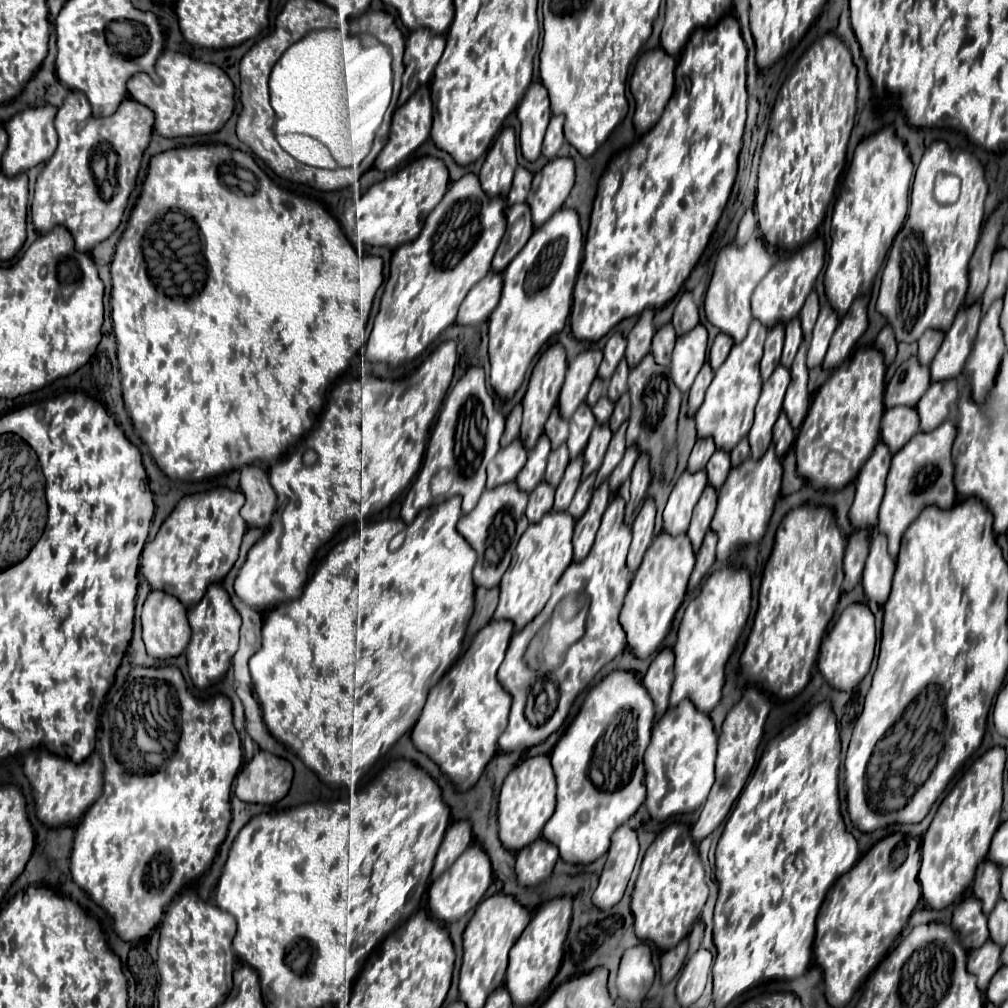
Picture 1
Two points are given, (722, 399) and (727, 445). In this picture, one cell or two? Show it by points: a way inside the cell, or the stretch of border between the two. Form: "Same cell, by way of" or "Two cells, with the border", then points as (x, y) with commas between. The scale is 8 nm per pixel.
Same cell, by way of (729, 418)

